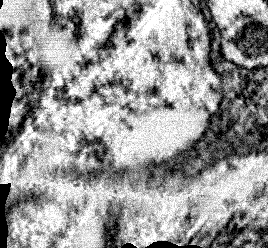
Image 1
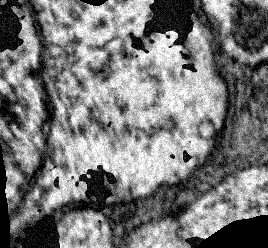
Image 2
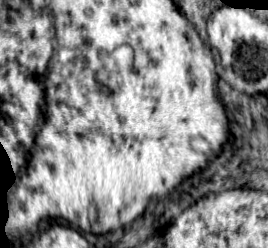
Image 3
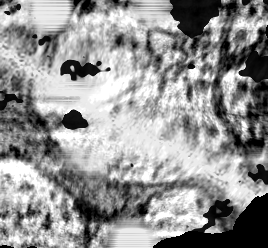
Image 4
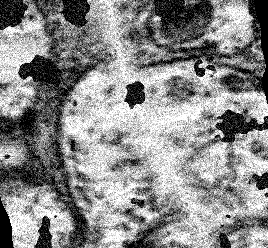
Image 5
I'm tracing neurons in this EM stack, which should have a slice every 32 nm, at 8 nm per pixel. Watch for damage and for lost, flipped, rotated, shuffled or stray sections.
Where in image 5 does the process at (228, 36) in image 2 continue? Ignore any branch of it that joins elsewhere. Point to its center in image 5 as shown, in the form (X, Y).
(192, 10)

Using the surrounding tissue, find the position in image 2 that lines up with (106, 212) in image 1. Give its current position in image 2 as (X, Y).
(107, 244)

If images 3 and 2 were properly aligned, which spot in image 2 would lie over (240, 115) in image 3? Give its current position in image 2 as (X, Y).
(242, 84)

